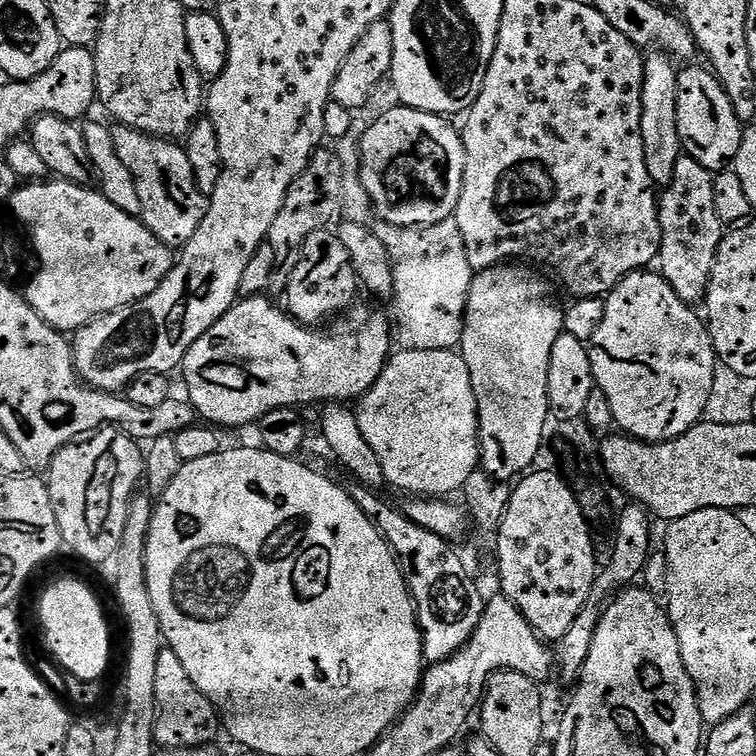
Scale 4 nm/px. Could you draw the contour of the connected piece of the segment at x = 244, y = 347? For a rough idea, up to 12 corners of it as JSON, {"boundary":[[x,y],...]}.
{"boundary":[[264,294],[184,355],[186,399],[221,429],[359,401],[394,332],[357,307],[313,330]]}

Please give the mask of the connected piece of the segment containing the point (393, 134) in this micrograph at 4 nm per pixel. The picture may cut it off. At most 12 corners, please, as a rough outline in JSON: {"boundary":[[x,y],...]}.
{"boundary":[[395,106],[360,137],[373,213],[399,228],[455,217],[455,123]]}

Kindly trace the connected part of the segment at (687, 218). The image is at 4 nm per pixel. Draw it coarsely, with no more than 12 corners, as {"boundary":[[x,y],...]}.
{"boundary":[[681,155],[658,200],[658,271],[708,295],[726,226],[713,173]]}

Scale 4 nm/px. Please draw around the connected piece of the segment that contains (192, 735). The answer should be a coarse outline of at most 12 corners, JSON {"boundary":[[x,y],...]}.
{"boundary":[[178,652],[158,654],[160,748],[211,745],[218,713]]}

